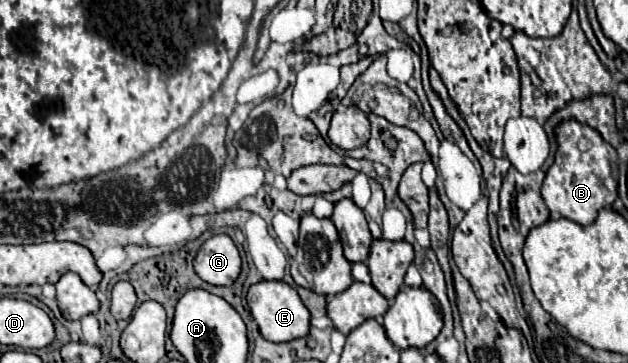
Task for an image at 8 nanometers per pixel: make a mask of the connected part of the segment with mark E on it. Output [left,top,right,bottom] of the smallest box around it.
[247,281,309,343]

